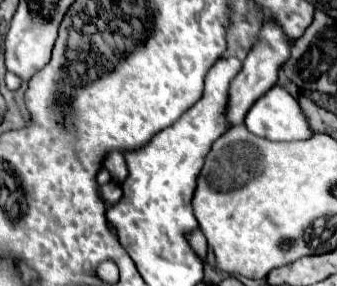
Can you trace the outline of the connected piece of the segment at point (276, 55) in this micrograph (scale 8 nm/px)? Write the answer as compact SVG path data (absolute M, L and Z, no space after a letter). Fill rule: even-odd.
M266 20L264 26L260 28L256 46L252 48L252 52L244 60L244 66L238 72L238 76L230 82L230 98L228 98L228 104L226 104L226 122L228 122L228 126L240 126L244 122L244 116L250 110L250 106L266 90L270 90L276 84L278 68L282 66L282 62L286 62L288 54L290 54L290 42L286 40L284 32L276 24L272 24L270 20Z

